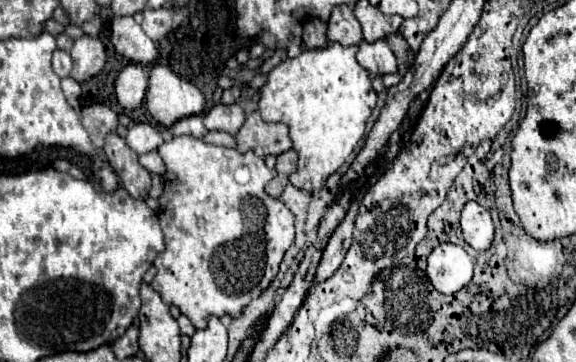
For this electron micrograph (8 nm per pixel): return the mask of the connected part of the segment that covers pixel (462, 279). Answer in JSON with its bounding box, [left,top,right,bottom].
[428,243,474,295]

